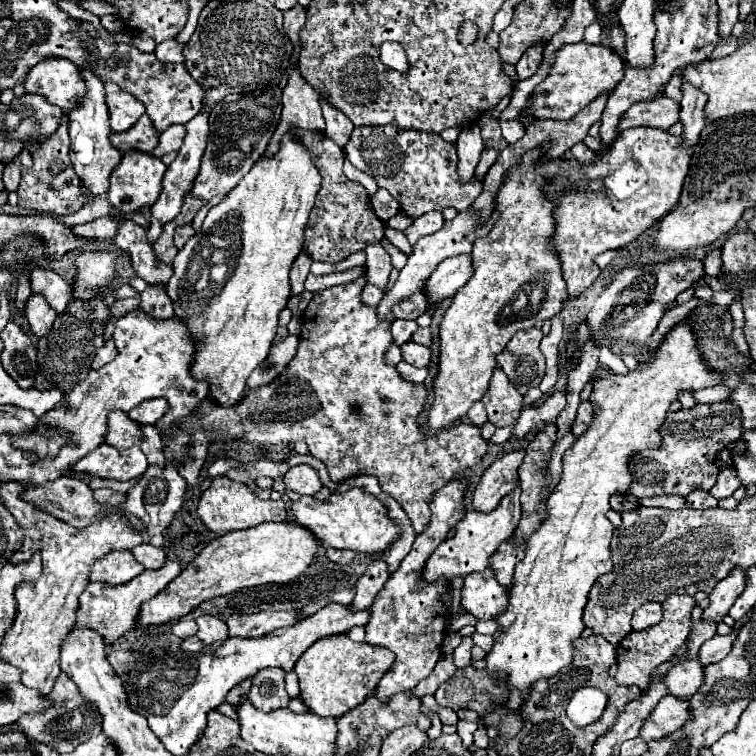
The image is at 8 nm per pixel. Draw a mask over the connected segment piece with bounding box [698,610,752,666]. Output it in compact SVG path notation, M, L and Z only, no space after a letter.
M748 610L744 618L740 618L738 622L734 622L732 634L728 634L728 636L718 636L718 634L716 634L716 636L712 636L710 640L706 640L706 642L700 646L700 650L698 650L700 662L702 662L704 666L708 666L708 664L712 664L712 662L718 662L718 660L726 658L726 654L732 650L734 640L738 638L738 630L750 620L750 616L752 616L752 610Z

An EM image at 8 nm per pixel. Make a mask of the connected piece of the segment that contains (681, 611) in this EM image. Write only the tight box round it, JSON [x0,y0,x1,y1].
[616,594,694,690]

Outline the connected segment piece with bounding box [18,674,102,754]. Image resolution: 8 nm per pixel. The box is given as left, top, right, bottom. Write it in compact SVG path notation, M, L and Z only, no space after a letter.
M66 674L58 676L58 682L54 684L52 694L48 694L48 698L54 702L52 710L46 710L42 714L28 714L18 720L18 724L26 730L28 736L32 736L38 742L48 744L56 752L64 754L64 752L76 750L90 736L102 732L102 716L98 714L98 708L92 702L82 700L80 690L74 686L74 682L70 682L70 678L66 678Z

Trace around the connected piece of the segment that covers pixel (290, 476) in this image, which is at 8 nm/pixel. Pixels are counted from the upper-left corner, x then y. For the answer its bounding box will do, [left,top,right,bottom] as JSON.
[284,464,322,496]

